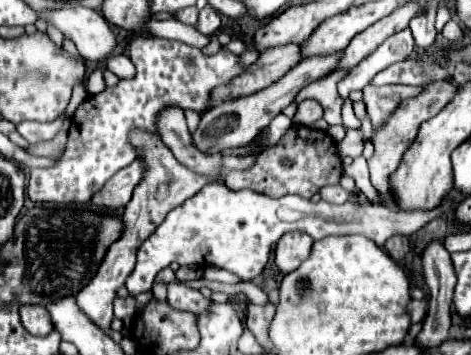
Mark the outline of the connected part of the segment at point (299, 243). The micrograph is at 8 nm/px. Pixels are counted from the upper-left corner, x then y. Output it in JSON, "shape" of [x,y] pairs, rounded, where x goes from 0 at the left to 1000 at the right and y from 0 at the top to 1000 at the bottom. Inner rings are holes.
{"shape":[[[609,656],[584,696],[584,741],[597,769],[626,763],[656,718],[665,673],[643,656]]]}

